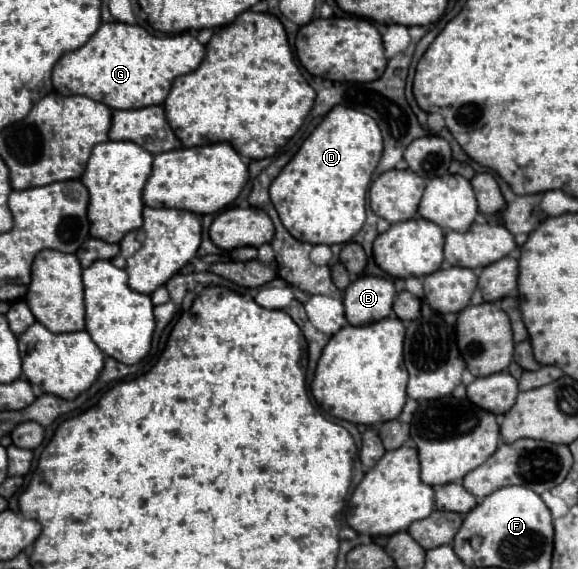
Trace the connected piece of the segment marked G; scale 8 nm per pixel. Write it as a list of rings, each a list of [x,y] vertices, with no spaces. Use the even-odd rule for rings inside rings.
[[[111,22],[103,24],[95,36],[87,40],[85,46],[79,50],[67,52],[59,58],[59,62],[53,68],[53,86],[61,96],[73,96],[81,94],[87,98],[93,98],[97,102],[105,102],[113,110],[131,110],[141,106],[161,106],[171,90],[171,84],[177,76],[193,72],[205,58],[205,46],[197,42],[195,36],[189,32],[175,34],[175,36],[153,36],[141,26],[131,26],[123,22]]]

